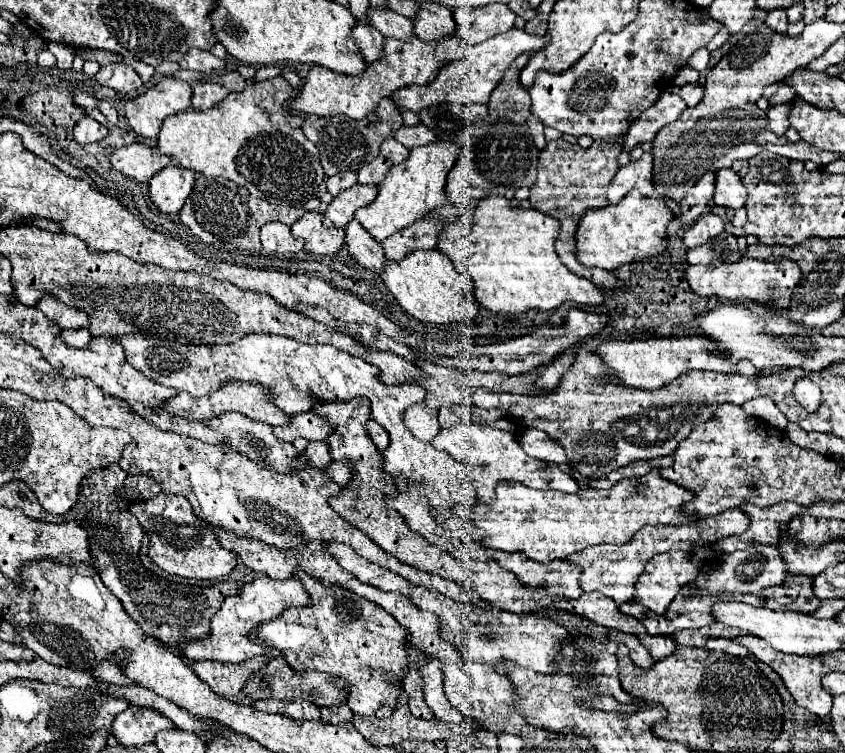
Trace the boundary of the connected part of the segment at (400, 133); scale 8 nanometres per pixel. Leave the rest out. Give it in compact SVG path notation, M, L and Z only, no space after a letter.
M420 123L416 127L400 127L396 133L394 133L394 139L404 143L406 149L414 149L414 147L420 147L420 145L428 145L428 143L434 143L436 137L432 135L432 131Z

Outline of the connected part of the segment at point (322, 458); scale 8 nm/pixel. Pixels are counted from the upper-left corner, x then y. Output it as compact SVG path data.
M310 441L310 443L308 443L306 453L308 453L308 457L312 459L312 465L314 465L314 467L322 469L324 465L328 465L328 461L332 461L328 447L330 447L330 445L328 445L326 441Z

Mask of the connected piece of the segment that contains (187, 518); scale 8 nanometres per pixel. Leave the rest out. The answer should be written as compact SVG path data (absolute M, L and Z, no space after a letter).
M156 495L142 503L132 503L130 511L138 517L140 525L144 527L150 545L150 559L164 569L166 573L184 577L184 579L220 579L226 577L236 567L236 553L224 549L214 535L210 523L198 519L192 511L192 505L184 497L176 495Z

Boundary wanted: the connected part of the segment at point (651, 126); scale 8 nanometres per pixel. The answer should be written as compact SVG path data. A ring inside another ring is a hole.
M662 93L660 101L652 109L646 109L632 125L630 125L630 137L624 141L624 151L632 151L636 145L642 145L646 141L652 141L656 131L664 125L670 125L678 119L678 115L686 109L686 103L676 93Z

